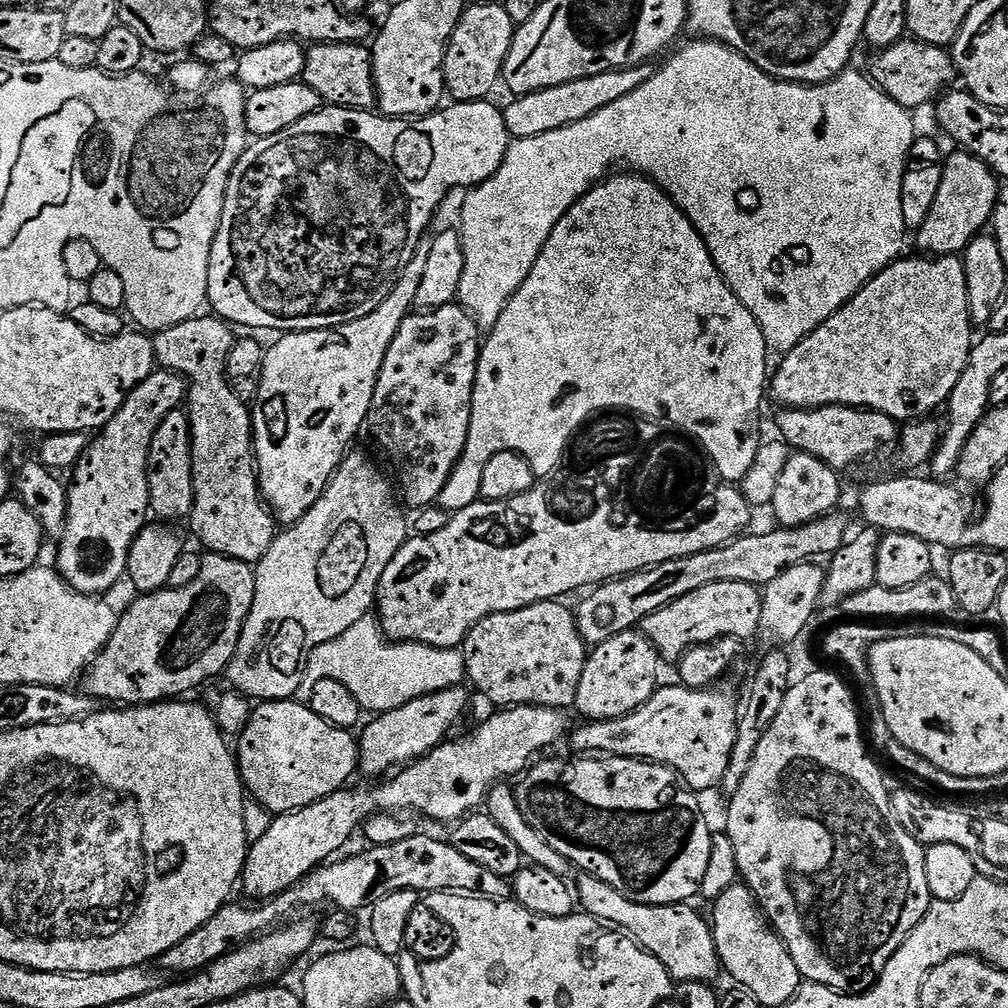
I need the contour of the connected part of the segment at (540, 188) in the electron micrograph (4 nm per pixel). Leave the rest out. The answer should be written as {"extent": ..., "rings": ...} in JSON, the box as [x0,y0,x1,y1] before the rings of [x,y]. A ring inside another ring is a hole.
{"extent":[458,38,918,354],"rings":[[[696,38],[691,42],[693,44],[686,45],[681,52],[673,51],[667,57],[668,64],[657,67],[650,79],[638,86],[638,90],[626,94],[626,98],[618,98],[618,102],[610,102],[610,106],[602,106],[602,110],[598,110],[590,118],[582,118],[582,122],[574,122],[570,126],[562,126],[562,130],[550,130],[534,138],[513,139],[498,171],[465,195],[468,197],[465,198],[464,209],[460,212],[458,231],[464,240],[466,266],[462,270],[458,300],[476,317],[481,329],[495,328],[510,298],[520,289],[522,282],[526,282],[530,270],[534,270],[534,262],[538,262],[554,226],[558,226],[558,222],[568,213],[570,206],[574,206],[574,202],[581,200],[595,184],[600,183],[615,169],[612,168],[615,164],[624,164],[620,166],[653,180],[688,215],[692,225],[700,231],[700,237],[706,242],[718,270],[724,275],[724,281],[728,283],[730,290],[734,290],[742,306],[746,306],[746,310],[754,314],[773,353],[783,354],[794,350],[794,346],[798,346],[802,338],[818,330],[818,326],[822,326],[826,318],[830,318],[843,304],[850,302],[854,294],[862,290],[866,282],[870,282],[870,278],[901,259],[903,252],[900,251],[904,248],[906,235],[902,218],[902,178],[912,143],[918,138],[916,124],[912,121],[913,113],[898,106],[898,102],[894,102],[894,98],[885,94],[865,73],[864,77],[860,72],[845,70],[825,84],[793,84],[790,80],[776,80],[773,76],[768,76],[758,70],[758,66],[754,66],[750,58],[738,54],[738,50],[721,44],[719,40]]]}

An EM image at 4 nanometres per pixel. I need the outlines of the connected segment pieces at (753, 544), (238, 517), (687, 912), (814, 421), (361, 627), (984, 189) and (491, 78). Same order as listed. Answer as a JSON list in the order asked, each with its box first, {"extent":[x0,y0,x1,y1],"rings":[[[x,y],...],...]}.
[{"extent":[575,511,849,646],"rings":[[[839,511],[829,512],[827,516],[820,516],[816,520],[806,522],[797,528],[773,527],[773,532],[760,532],[757,536],[753,534],[741,534],[736,539],[731,540],[723,548],[711,548],[702,554],[690,554],[686,558],[674,558],[670,562],[662,562],[658,566],[648,568],[645,572],[635,572],[632,576],[621,576],[619,580],[609,580],[607,584],[593,587],[587,593],[588,596],[581,602],[580,608],[575,609],[576,625],[582,634],[584,643],[595,646],[614,638],[614,634],[631,632],[637,626],[643,625],[644,620],[650,614],[662,610],[670,602],[682,598],[686,594],[694,594],[694,590],[702,590],[702,586],[714,586],[714,582],[746,582],[763,586],[774,582],[778,574],[790,570],[794,566],[805,562],[815,561],[816,556],[824,555],[831,557],[833,553],[839,551],[844,545],[844,541],[849,539],[848,520],[840,516]]]},{"extent":[151,314,278,566],"rings":[[[197,314],[192,319],[186,322],[178,322],[178,326],[170,326],[164,328],[162,331],[155,333],[151,337],[152,345],[154,346],[154,354],[156,355],[157,365],[163,371],[177,372],[178,375],[183,376],[188,381],[188,395],[186,397],[186,411],[188,414],[188,423],[192,425],[192,477],[194,478],[194,506],[192,507],[192,514],[190,517],[190,525],[192,524],[192,532],[201,540],[202,543],[208,547],[209,553],[217,556],[225,556],[226,558],[234,558],[241,560],[244,564],[251,564],[253,566],[259,564],[260,560],[266,554],[266,550],[270,550],[270,546],[276,541],[278,535],[278,521],[272,514],[271,508],[264,502],[264,496],[260,493],[260,477],[256,470],[254,463],[254,443],[252,440],[252,414],[249,405],[242,402],[242,398],[235,394],[229,396],[220,396],[220,375],[223,377],[228,371],[228,359],[230,358],[230,350],[232,344],[237,340],[238,336],[233,325],[229,324],[227,320],[221,320],[215,314]]]},{"extent":[574,874,722,984],"rings":[[[584,874],[579,878],[581,880],[577,879],[574,884],[579,907],[600,923],[631,936],[647,952],[654,954],[654,958],[666,966],[673,981],[702,984],[715,981],[715,976],[721,975],[722,965],[712,937],[712,925],[691,908],[691,903],[639,904],[596,876]]]},{"extent":[776,404,898,470],"rings":[[[831,404],[821,408],[784,408],[776,416],[776,428],[780,431],[777,432],[779,439],[786,441],[789,448],[806,454],[814,454],[816,458],[822,458],[826,466],[837,470],[852,468],[859,460],[882,451],[887,444],[895,445],[898,440],[897,421],[869,408],[851,408],[845,404]]]},{"extent":[298,615,465,714],"rings":[[[375,615],[363,616],[346,634],[325,644],[319,644],[308,659],[308,669],[298,696],[307,702],[314,686],[322,678],[334,678],[358,698],[361,709],[368,714],[398,710],[406,702],[414,702],[426,694],[447,688],[459,688],[465,683],[463,651],[455,648],[432,648],[429,644],[393,642],[384,634]]]},{"extent":[914,150,1002,257],"rings":[[[956,150],[949,160],[947,157],[943,161],[943,165],[942,183],[938,186],[938,195],[934,197],[934,206],[930,206],[926,222],[922,222],[922,226],[914,232],[916,244],[920,247],[917,249],[929,257],[963,253],[968,243],[989,227],[1002,187],[996,173],[969,152]]]},{"extent":[444,3,517,102],"rings":[[[503,3],[465,7],[444,59],[444,87],[453,101],[471,102],[491,97],[492,87],[501,83],[504,63],[510,54],[517,27]]]}]

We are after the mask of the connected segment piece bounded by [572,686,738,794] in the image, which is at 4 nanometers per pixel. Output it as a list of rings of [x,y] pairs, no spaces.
[[[657,687],[655,694],[642,707],[617,720],[594,720],[581,723],[581,728],[572,736],[573,753],[621,756],[631,760],[650,760],[653,764],[664,764],[676,771],[676,775],[691,791],[705,794],[711,788],[719,789],[730,766],[730,754],[736,741],[738,700],[728,692],[716,692],[706,688]]]

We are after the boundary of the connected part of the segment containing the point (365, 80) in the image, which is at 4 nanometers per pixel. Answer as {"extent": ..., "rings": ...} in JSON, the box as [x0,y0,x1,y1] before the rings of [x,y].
{"extent":[302,43,377,110],"rings":[[[363,43],[312,44],[309,49],[304,56],[302,80],[320,95],[321,101],[342,108],[372,110],[377,107],[372,54]]]}

